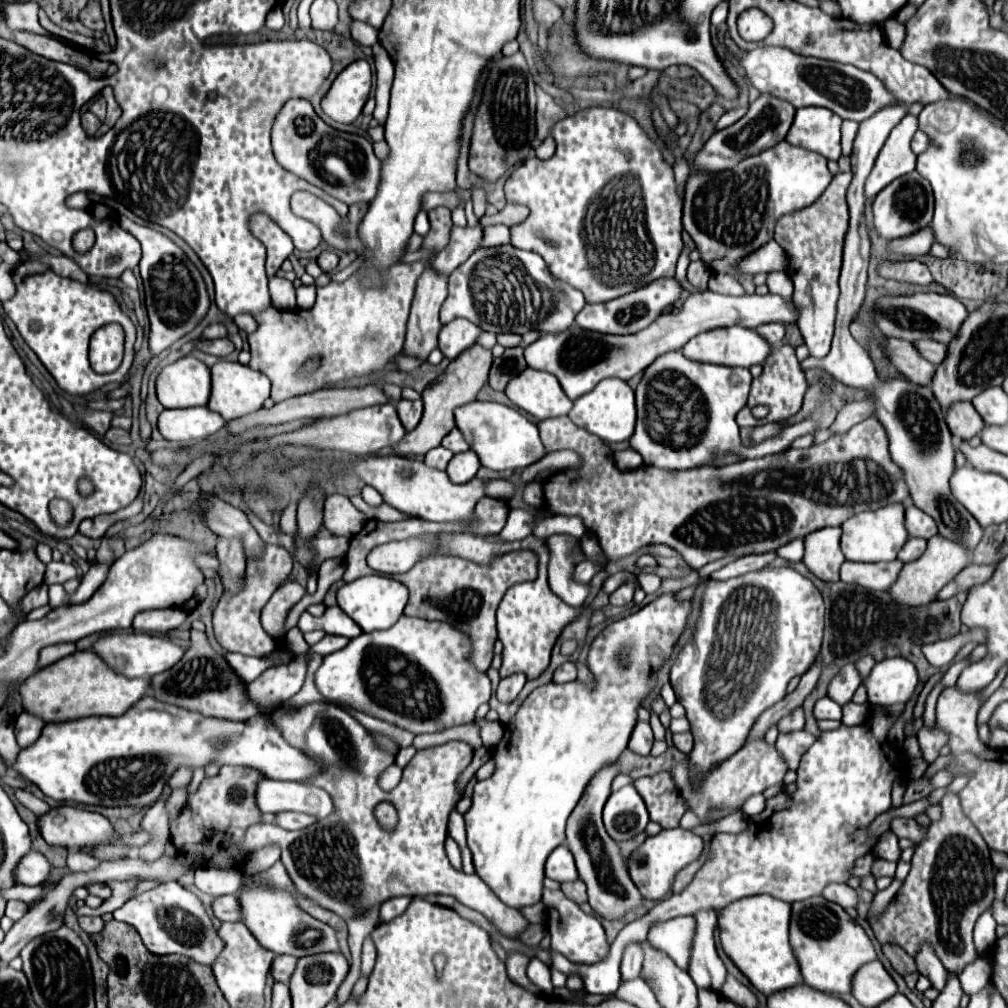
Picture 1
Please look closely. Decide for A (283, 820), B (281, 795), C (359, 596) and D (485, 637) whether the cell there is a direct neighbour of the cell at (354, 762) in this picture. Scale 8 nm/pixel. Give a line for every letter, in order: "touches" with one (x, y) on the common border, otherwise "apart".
A: touches (293, 830)
B: touches (330, 797)
C: apart
D: apart

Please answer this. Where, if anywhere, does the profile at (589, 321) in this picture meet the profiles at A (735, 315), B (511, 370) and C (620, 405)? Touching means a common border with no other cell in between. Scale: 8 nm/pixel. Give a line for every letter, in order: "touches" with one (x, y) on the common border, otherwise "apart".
A: touches (618, 334)
B: apart
C: apart

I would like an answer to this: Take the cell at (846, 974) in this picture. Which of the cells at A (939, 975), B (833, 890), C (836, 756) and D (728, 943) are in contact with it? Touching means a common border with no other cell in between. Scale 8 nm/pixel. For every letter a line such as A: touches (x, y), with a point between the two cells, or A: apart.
A: apart
B: touches (833, 901)
C: touches (805, 899)
D: touches (791, 947)

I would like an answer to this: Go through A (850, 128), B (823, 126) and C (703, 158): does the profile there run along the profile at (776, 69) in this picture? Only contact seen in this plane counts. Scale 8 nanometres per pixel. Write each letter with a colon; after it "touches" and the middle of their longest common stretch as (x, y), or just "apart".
A: touches (850, 119)
B: touches (822, 107)
C: touches (780, 98)

